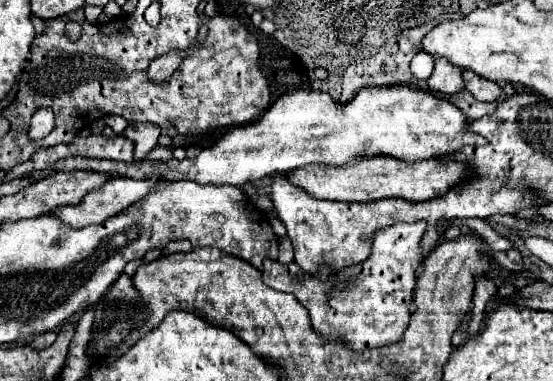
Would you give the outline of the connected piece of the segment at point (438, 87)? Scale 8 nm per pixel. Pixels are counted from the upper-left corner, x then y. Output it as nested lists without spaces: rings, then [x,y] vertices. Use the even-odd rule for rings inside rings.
[[[436,58],[436,66],[432,76],[428,78],[428,88],[432,92],[442,92],[442,94],[456,94],[464,90],[462,82],[462,70],[456,68],[454,64],[448,64],[448,60]]]

